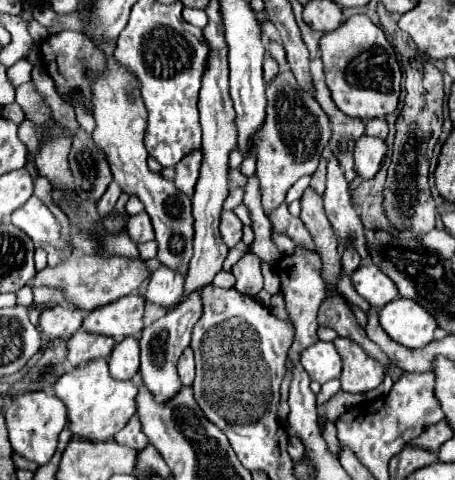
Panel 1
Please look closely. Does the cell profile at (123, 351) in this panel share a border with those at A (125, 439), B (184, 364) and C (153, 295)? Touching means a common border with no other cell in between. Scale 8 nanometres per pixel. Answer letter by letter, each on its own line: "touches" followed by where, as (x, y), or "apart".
A: apart
B: apart
C: apart

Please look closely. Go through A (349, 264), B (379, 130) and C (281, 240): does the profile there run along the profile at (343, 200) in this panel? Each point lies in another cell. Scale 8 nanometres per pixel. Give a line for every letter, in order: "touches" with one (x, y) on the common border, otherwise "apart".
A: touches (357, 250)
B: apart
C: apart

